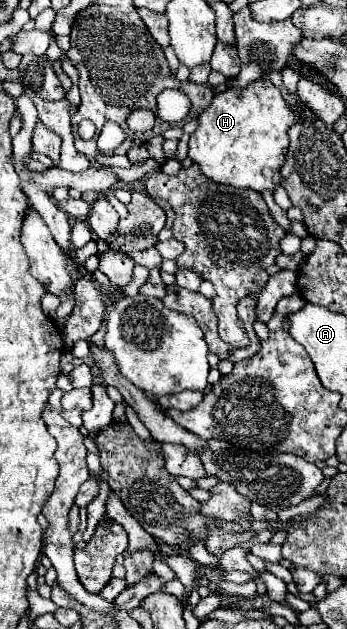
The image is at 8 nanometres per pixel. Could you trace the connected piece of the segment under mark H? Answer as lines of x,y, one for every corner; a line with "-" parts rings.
255,80
245,88
227,88
221,94
215,94
211,106
199,114
199,126
191,134
189,140
189,158
199,164
201,172
211,178
213,182
243,188
243,190
275,190
277,184
283,182
281,178
281,166
287,156
287,144
289,136
287,130
295,124
295,114
289,108
289,104
283,100
281,92
273,82
267,80

